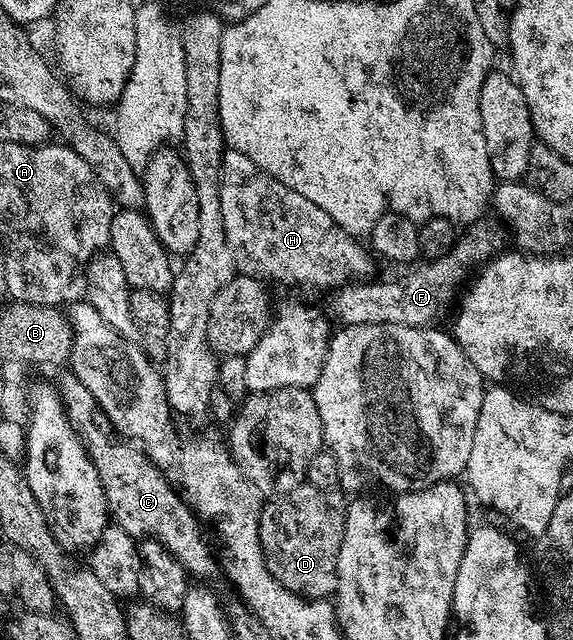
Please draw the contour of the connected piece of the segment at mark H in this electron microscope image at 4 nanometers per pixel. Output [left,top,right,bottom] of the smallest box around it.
[219,147,374,290]

